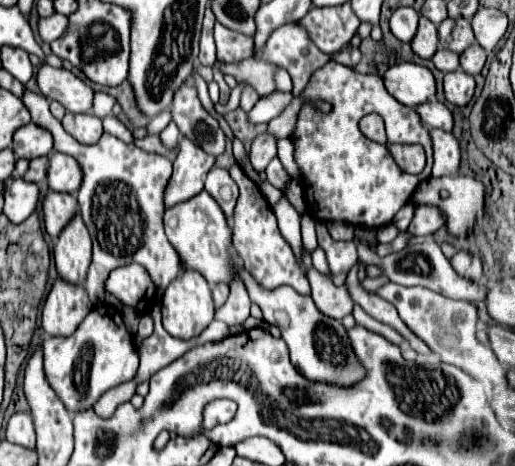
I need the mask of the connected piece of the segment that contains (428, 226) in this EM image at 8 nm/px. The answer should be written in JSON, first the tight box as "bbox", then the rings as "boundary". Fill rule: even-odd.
{"bbox":[408,204,446,236],"boundary":[[[420,204],[414,210],[414,218],[408,232],[412,232],[414,236],[428,236],[434,234],[444,222],[446,218],[440,208],[434,208],[432,204]]]}

